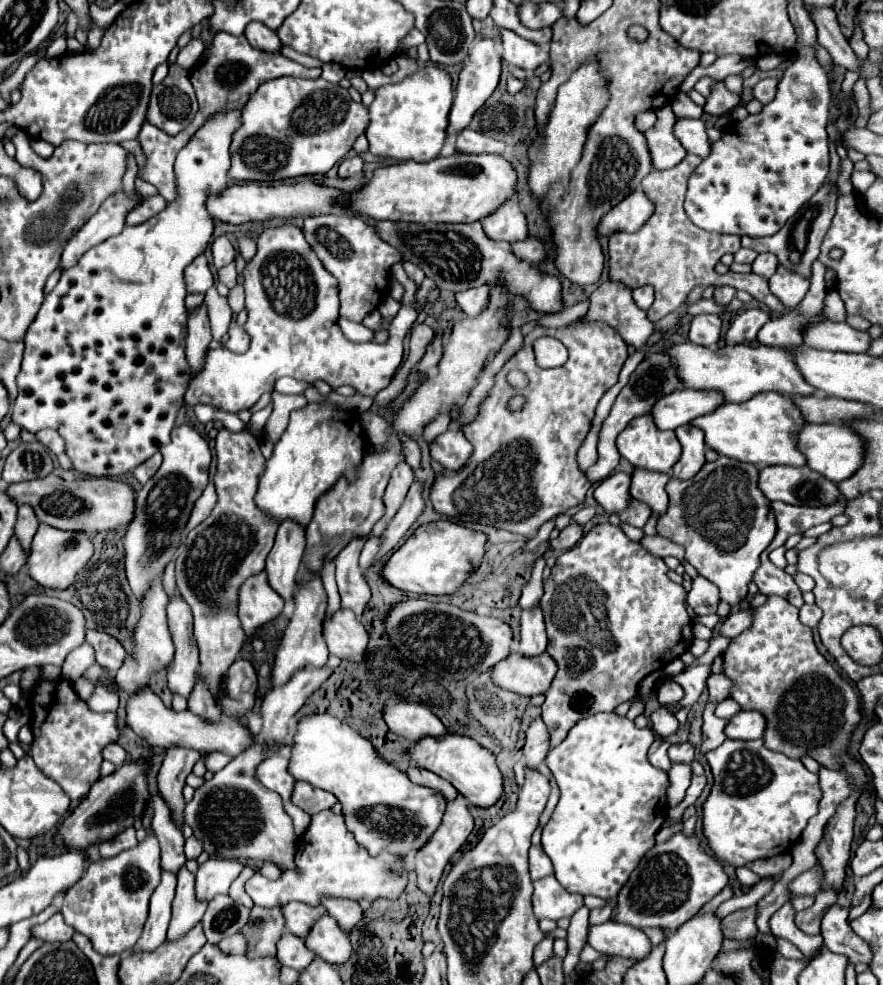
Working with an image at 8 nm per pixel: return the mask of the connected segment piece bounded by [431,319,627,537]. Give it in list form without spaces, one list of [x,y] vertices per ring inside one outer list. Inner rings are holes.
[[[577,319],[559,329],[535,325],[533,331],[525,337],[523,349],[505,363],[501,373],[497,373],[495,387],[491,389],[489,397],[483,401],[479,409],[479,417],[463,429],[467,441],[475,447],[471,459],[461,471],[443,471],[441,475],[437,475],[431,487],[433,509],[461,523],[481,523],[509,533],[533,537],[545,521],[583,503],[585,493],[591,487],[591,481],[577,469],[575,453],[591,429],[591,419],[595,415],[601,397],[607,393],[609,387],[617,383],[625,359],[627,359],[627,345],[625,341],[621,341],[617,329],[609,329],[609,325],[597,325],[597,321],[585,321],[585,319]],[[545,335],[559,339],[569,349],[569,359],[565,365],[553,369],[537,367],[533,355],[533,341]],[[513,369],[523,371],[529,379],[529,385],[521,389],[521,395],[525,395],[527,403],[519,413],[507,411],[509,397],[519,393],[519,389],[513,389],[507,381],[507,373]]]

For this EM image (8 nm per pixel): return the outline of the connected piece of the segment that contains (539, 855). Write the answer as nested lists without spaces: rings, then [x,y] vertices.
[[[537,845],[529,849],[529,871],[531,871],[531,879],[543,879],[547,875],[553,873],[553,863],[551,859],[545,855],[545,851]]]

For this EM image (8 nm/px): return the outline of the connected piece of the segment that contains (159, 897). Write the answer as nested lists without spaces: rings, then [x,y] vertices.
[[[161,871],[161,883],[151,895],[149,917],[133,951],[153,951],[165,941],[167,925],[171,919],[171,901],[175,895],[175,885],[177,877],[169,871]]]

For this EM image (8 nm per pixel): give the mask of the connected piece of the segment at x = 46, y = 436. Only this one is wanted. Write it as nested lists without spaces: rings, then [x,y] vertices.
[[[43,429],[43,431],[39,431],[37,433],[37,441],[43,443],[45,447],[49,447],[55,455],[65,453],[65,441],[63,441],[63,437],[55,429]]]

